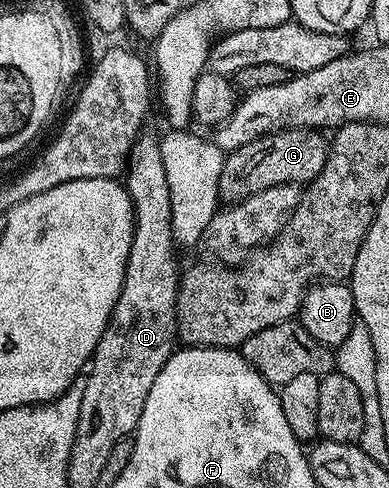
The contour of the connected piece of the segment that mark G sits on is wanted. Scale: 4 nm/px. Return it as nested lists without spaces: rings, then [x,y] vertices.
[[[293,127],[273,135],[262,135],[257,141],[249,141],[249,145],[241,145],[241,149],[230,152],[222,160],[219,169],[220,200],[230,205],[241,202],[245,197],[253,197],[253,193],[261,193],[261,189],[269,189],[273,185],[306,185],[317,177],[317,173],[321,173],[328,146],[328,136],[322,130],[310,127]]]

